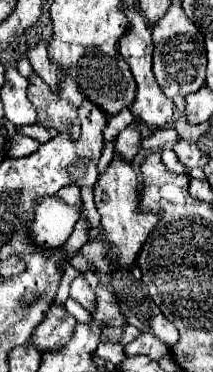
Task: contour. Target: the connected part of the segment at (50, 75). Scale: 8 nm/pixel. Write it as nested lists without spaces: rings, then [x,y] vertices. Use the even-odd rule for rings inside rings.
[[[43,38],[37,46],[31,48],[29,52],[29,62],[35,70],[35,74],[47,82],[51,86],[51,90],[59,90],[59,78],[61,78],[61,72],[59,68],[49,60],[49,54],[47,54],[47,40]]]

